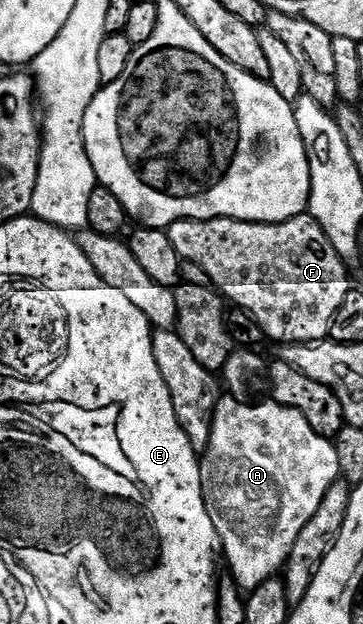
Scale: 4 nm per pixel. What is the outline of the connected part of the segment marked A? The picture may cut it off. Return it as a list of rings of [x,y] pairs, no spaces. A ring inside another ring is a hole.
[[[232,397],[218,398],[217,408],[213,411],[211,441],[200,460],[205,508],[215,525],[215,533],[219,540],[220,550],[223,552],[224,562],[226,559],[230,569],[233,570],[230,571],[231,578],[245,593],[263,585],[263,581],[274,578],[284,568],[286,561],[289,560],[291,545],[295,545],[295,537],[299,537],[299,533],[303,533],[303,525],[307,525],[307,521],[311,521],[311,517],[315,517],[315,509],[319,509],[319,505],[323,505],[323,497],[327,497],[327,489],[331,489],[331,485],[338,482],[341,473],[339,459],[333,448],[334,440],[325,439],[319,433],[315,433],[315,429],[311,429],[311,425],[307,425],[307,419],[301,413],[272,401],[261,403],[258,407],[248,407],[247,404],[248,402]]]

